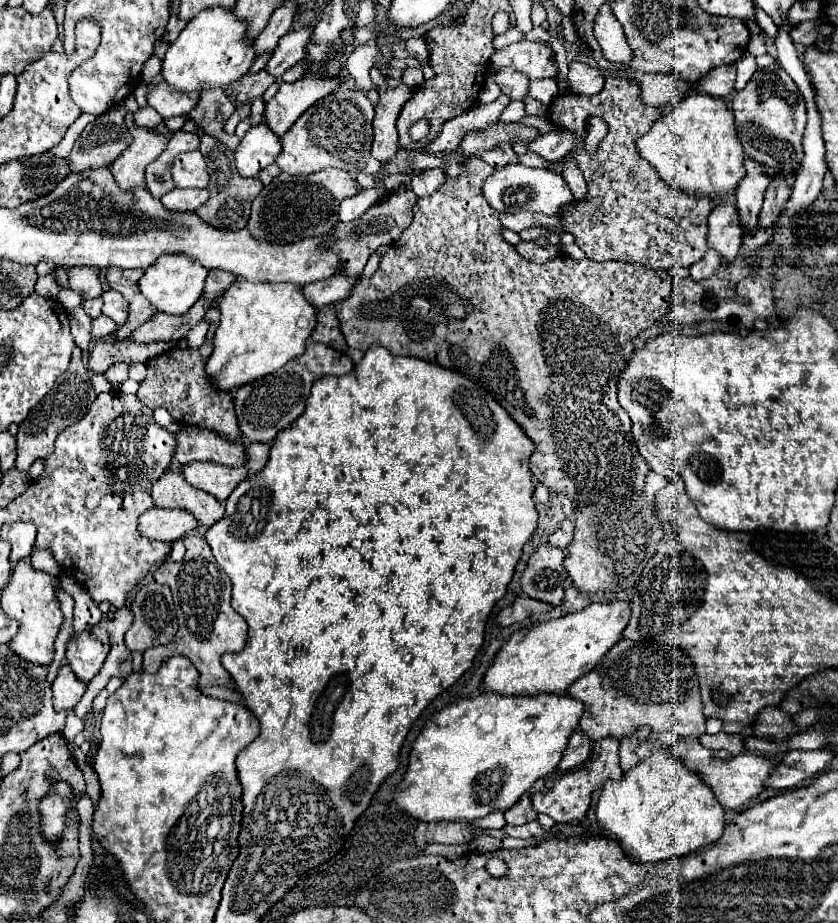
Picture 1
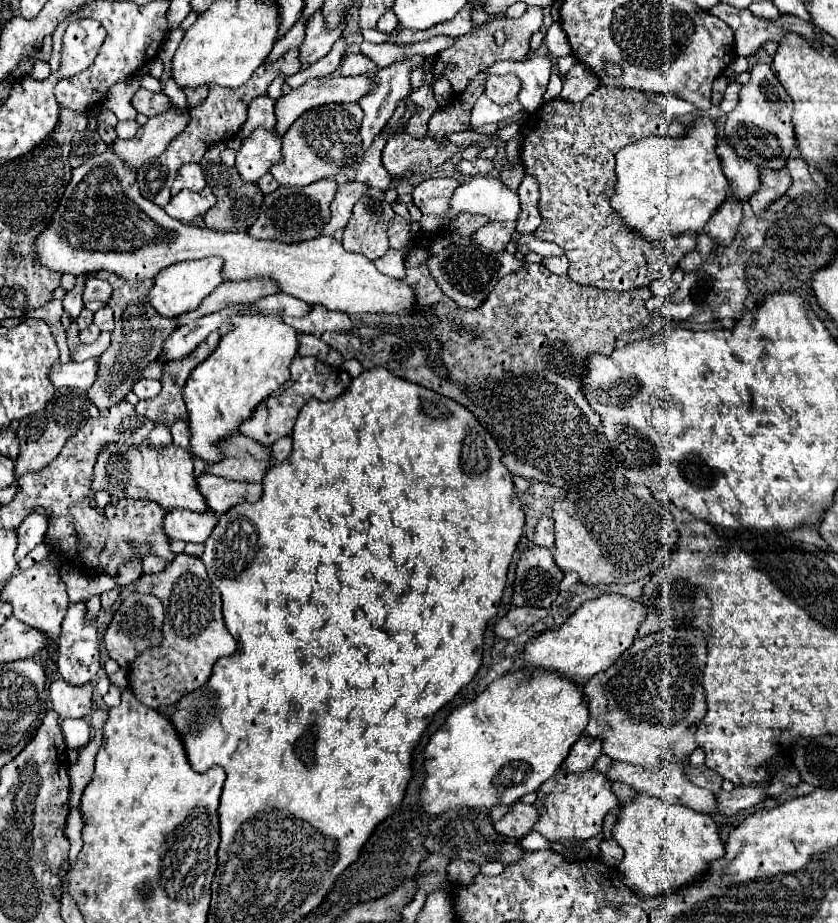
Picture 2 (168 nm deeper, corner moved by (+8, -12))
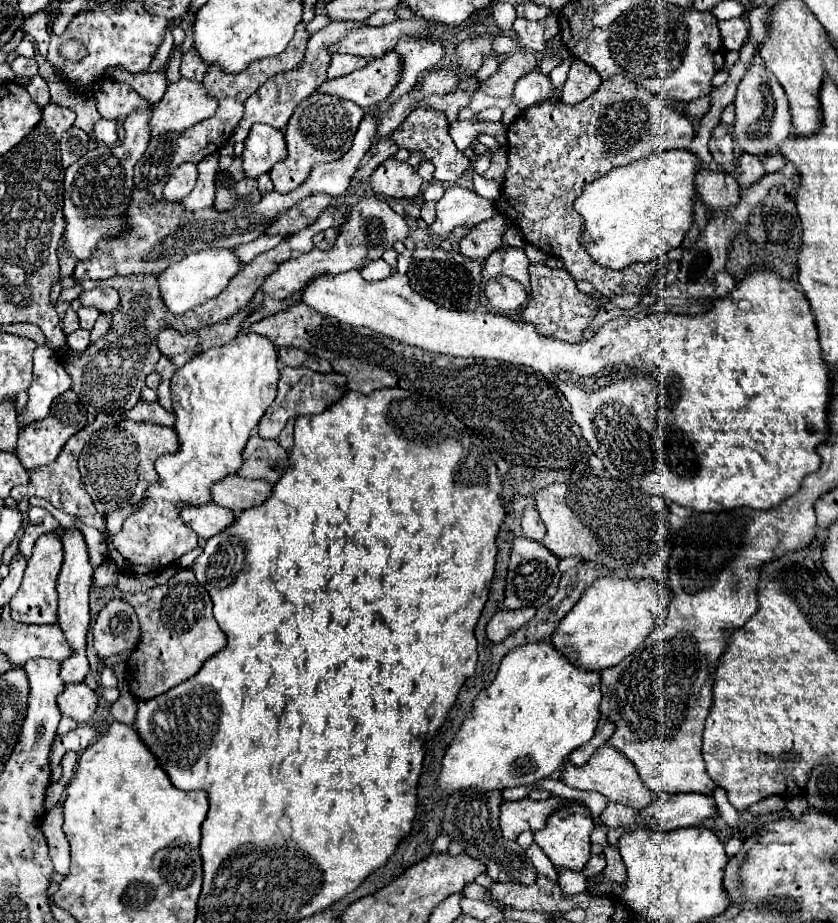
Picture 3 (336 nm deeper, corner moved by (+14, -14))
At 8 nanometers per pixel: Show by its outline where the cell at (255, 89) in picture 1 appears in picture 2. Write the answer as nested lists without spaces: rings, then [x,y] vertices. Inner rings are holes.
[[[288,50],[280,60],[276,60],[274,64],[262,64],[252,78],[248,80],[248,84],[240,86],[238,90],[230,90],[230,88],[222,88],[222,86],[210,86],[210,94],[208,98],[190,110],[190,124],[186,126],[186,130],[182,134],[178,134],[168,148],[164,150],[164,154],[160,154],[154,162],[142,166],[142,170],[138,170],[138,188],[142,192],[142,196],[158,206],[166,206],[170,200],[170,186],[176,178],[176,172],[182,164],[188,162],[200,162],[204,152],[216,144],[216,142],[224,142],[230,140],[238,134],[238,130],[242,128],[242,124],[246,122],[246,114],[248,114],[248,104],[256,98],[266,94],[266,88],[270,86],[270,82],[278,76],[278,74],[286,74],[292,76],[300,70],[300,62],[298,62],[298,50]]]

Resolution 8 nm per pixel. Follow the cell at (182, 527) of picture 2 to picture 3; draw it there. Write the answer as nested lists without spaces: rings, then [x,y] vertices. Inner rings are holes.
[[[214,502],[206,504],[206,506],[188,506],[182,510],[182,520],[192,526],[192,530],[208,540],[216,534],[220,534],[222,530],[226,530],[228,526],[234,524],[234,518],[236,514],[228,508],[222,508]]]

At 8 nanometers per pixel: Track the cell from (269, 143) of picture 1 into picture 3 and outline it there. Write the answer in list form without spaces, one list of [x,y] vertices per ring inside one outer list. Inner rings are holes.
[[[256,124],[244,142],[244,172],[246,176],[260,176],[272,170],[272,166],[284,160],[288,154],[284,132],[268,124]]]

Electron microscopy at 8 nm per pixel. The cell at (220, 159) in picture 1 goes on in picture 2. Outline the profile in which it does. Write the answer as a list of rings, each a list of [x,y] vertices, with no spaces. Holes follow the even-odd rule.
[[[216,146],[208,148],[208,152],[204,154],[204,158],[200,162],[200,168],[206,174],[206,182],[214,190],[214,196],[218,200],[216,206],[204,214],[204,226],[210,230],[220,230],[220,232],[248,230],[254,224],[254,218],[258,218],[258,210],[262,206],[262,192],[258,188],[258,184],[256,182],[242,182],[236,168],[230,168],[220,160],[220,150]]]

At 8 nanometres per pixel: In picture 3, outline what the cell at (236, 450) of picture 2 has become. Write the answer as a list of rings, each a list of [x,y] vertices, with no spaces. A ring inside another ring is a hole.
[[[252,434],[244,448],[244,464],[238,474],[276,484],[288,468],[288,458],[290,452],[284,450],[276,440],[262,440],[258,434]]]

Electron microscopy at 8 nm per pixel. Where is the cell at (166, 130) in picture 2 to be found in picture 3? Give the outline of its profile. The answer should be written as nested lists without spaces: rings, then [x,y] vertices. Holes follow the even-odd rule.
[[[180,78],[170,84],[160,104],[152,110],[152,136],[168,130],[184,130],[214,116],[218,100],[208,96],[202,82]]]

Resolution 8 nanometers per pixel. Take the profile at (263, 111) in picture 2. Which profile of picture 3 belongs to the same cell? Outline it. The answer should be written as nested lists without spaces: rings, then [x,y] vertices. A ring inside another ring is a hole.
[[[342,22],[340,26],[326,26],[324,30],[320,32],[314,32],[308,40],[308,48],[306,48],[306,56],[304,56],[304,64],[302,68],[298,70],[288,70],[288,72],[282,72],[282,74],[276,74],[272,76],[262,88],[260,92],[252,94],[248,100],[246,100],[246,112],[244,112],[244,118],[240,120],[238,128],[234,130],[234,142],[244,142],[248,138],[248,132],[254,124],[258,122],[264,122],[264,124],[270,124],[274,128],[284,128],[294,112],[294,108],[304,100],[308,98],[316,88],[320,88],[322,82],[326,82],[326,70],[328,70],[328,64],[330,64],[330,58],[328,56],[328,44],[332,44],[332,40],[340,40],[340,36],[344,36],[344,32],[348,32],[348,28],[360,28],[364,22]]]

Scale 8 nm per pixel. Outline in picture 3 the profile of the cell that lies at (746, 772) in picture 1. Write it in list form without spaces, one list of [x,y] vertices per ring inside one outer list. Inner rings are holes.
[[[604,744],[598,752],[592,754],[592,760],[584,766],[574,766],[570,760],[566,760],[562,764],[562,776],[560,780],[570,786],[570,788],[578,788],[578,790],[596,790],[602,796],[608,798],[608,802],[616,802],[616,804],[624,804],[624,806],[632,806],[632,808],[646,808],[652,800],[656,798],[670,798],[666,794],[652,794],[644,788],[644,784],[638,778],[638,772],[634,768],[634,764],[622,754],[618,752],[614,746]]]

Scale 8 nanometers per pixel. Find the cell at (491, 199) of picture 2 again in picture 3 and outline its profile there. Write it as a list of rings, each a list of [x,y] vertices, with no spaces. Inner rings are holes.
[[[448,188],[444,196],[436,202],[436,222],[430,230],[438,236],[450,234],[456,226],[476,226],[496,214],[492,200],[478,196],[466,188]]]

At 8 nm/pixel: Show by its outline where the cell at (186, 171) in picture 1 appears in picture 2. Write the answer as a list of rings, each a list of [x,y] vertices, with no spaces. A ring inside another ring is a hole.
[[[184,164],[184,166],[180,166],[178,176],[172,184],[172,194],[178,194],[184,188],[200,192],[200,190],[204,190],[204,186],[206,186],[206,180],[204,180],[200,166],[198,164]]]

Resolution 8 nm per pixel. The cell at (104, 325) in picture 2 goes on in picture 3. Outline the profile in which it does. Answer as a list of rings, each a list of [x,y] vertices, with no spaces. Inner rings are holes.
[[[80,308],[78,310],[78,318],[80,318],[80,328],[84,330],[92,330],[96,318],[100,316],[100,312],[96,312],[96,308]]]

